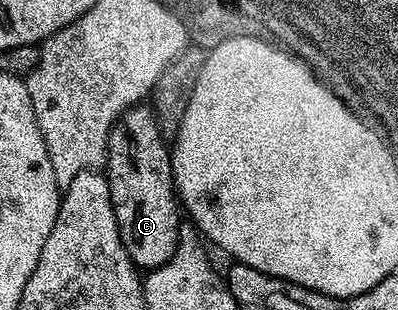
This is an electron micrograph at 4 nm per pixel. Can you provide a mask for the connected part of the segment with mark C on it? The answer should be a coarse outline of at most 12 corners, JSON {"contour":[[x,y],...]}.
{"contour":[[149,105],[110,130],[120,240],[146,272],[180,245],[180,202]]}

